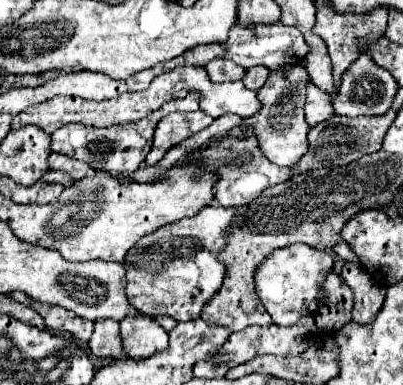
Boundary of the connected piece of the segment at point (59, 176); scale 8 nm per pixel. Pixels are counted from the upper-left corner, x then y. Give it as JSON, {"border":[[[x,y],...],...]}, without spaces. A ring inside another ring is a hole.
{"border":[[[47,170],[47,172],[41,176],[41,182],[47,182],[47,184],[63,184],[63,188],[71,188],[71,184],[75,184],[77,180],[71,178],[67,172]]]}

